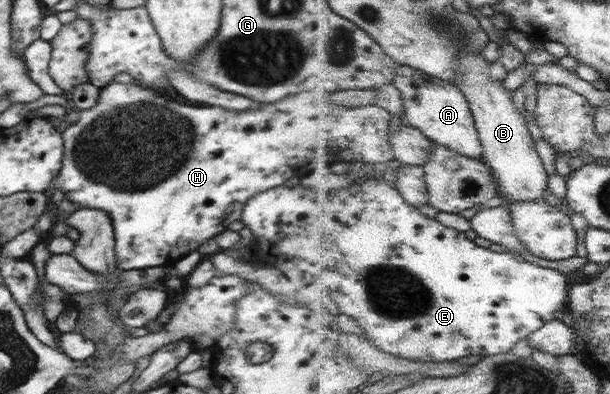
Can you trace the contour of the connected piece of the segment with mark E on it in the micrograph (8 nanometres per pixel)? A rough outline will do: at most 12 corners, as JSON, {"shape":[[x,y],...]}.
{"shape":[[381,174],[247,200],[251,262],[303,267],[383,351],[509,353],[567,274],[477,245]]}

